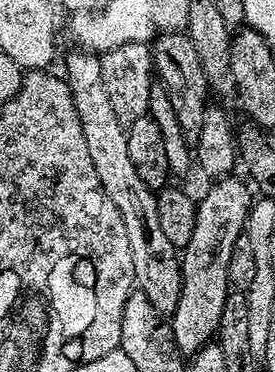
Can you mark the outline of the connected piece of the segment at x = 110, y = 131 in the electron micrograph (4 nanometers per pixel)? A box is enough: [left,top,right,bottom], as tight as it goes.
[62,52,181,315]

